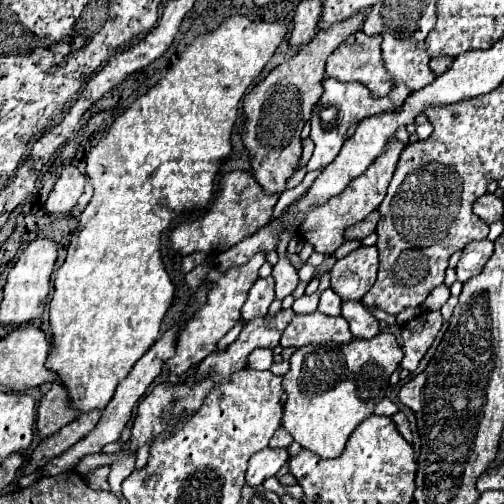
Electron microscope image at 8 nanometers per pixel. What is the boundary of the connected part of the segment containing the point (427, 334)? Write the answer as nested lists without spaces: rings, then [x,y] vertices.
[[[422,312],[410,322],[402,326],[402,368],[414,372],[418,368],[418,362],[426,354],[426,350],[432,346],[438,330],[442,328],[440,312]]]

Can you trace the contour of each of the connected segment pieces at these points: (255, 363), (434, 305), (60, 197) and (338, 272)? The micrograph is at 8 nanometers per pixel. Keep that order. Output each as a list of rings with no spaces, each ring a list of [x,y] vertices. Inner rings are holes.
[[[258,348],[248,356],[248,366],[254,370],[270,370],[274,364],[274,354],[270,348]]]
[[[442,284],[440,288],[436,288],[436,290],[428,296],[428,300],[424,300],[424,304],[422,304],[420,308],[422,308],[422,310],[440,310],[442,304],[444,304],[448,298],[450,298],[450,290],[448,290],[446,284]]]
[[[66,166],[62,170],[60,180],[56,182],[54,190],[46,200],[46,212],[48,214],[70,212],[76,206],[78,198],[82,196],[84,184],[86,184],[86,178],[80,174],[80,170],[76,166]]]
[[[360,246],[332,268],[332,290],[342,300],[362,300],[372,288],[378,272],[378,248]]]

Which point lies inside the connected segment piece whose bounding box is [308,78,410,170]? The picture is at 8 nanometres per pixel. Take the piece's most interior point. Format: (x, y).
(343, 104)

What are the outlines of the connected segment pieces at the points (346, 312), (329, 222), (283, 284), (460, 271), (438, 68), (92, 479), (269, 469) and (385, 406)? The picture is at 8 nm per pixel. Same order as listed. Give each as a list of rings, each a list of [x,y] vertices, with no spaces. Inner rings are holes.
[[[342,302],[342,316],[350,324],[354,338],[368,340],[380,332],[378,320],[360,302]]]
[[[394,138],[388,144],[386,152],[382,156],[378,156],[376,162],[370,164],[368,170],[362,176],[354,178],[346,186],[346,190],[342,194],[338,194],[336,198],[332,198],[328,204],[310,210],[308,216],[306,216],[306,222],[300,226],[300,238],[312,242],[314,248],[316,248],[316,252],[320,252],[320,254],[326,254],[326,256],[334,254],[344,244],[344,232],[346,232],[346,228],[352,226],[352,224],[362,222],[372,210],[376,210],[382,204],[382,200],[386,196],[386,188],[388,188],[388,184],[392,180],[392,174],[394,174],[394,168],[398,164],[398,158],[400,158],[402,150],[404,150],[404,144]]]
[[[284,232],[278,243],[277,253],[279,260],[278,264],[274,266],[274,270],[272,270],[272,276],[274,276],[274,280],[276,280],[276,298],[278,298],[278,300],[284,300],[286,296],[290,296],[290,294],[294,292],[294,288],[298,286],[298,274],[296,274],[296,270],[292,268],[288,256],[286,256],[288,242],[292,237],[288,232]]]
[[[488,238],[472,240],[472,244],[468,244],[462,250],[462,258],[458,260],[458,266],[456,266],[458,280],[466,282],[468,278],[476,276],[484,268],[484,264],[490,260],[492,252],[494,252],[494,244]]]
[[[450,56],[432,58],[432,60],[430,60],[430,68],[432,68],[432,72],[434,72],[436,76],[440,76],[440,74],[444,74],[444,72],[452,66],[452,60],[454,60],[454,58],[450,58]]]
[[[100,466],[86,476],[86,482],[92,490],[110,490],[108,474],[110,474],[110,466]]]
[[[264,448],[264,450],[256,452],[256,454],[248,460],[246,484],[252,486],[252,488],[260,486],[266,478],[276,476],[278,470],[284,466],[286,460],[288,460],[288,450],[286,450],[286,448],[280,448],[280,450]]]
[[[384,398],[384,400],[376,406],[376,410],[374,410],[376,416],[394,416],[396,412],[398,412],[398,406],[396,406],[392,400],[388,400],[388,398]]]

